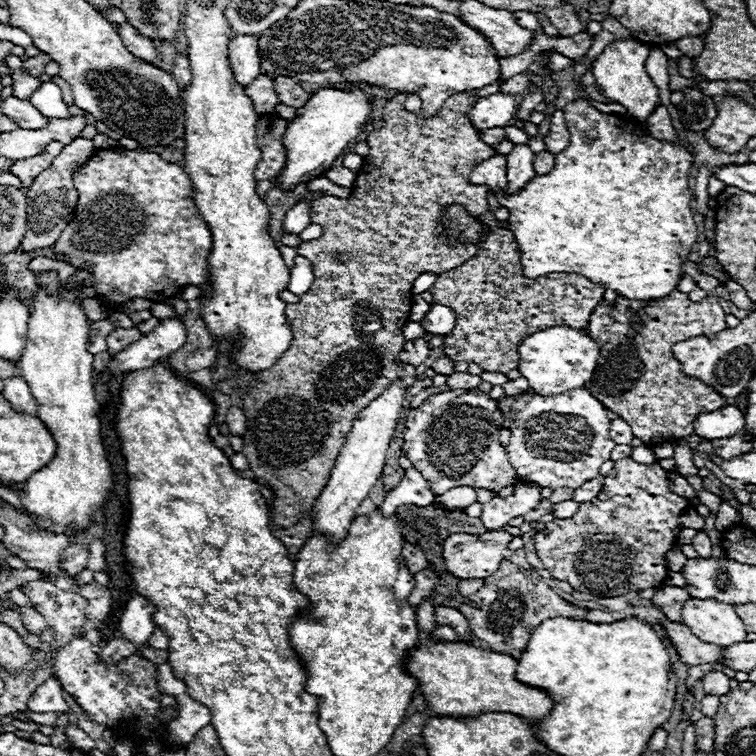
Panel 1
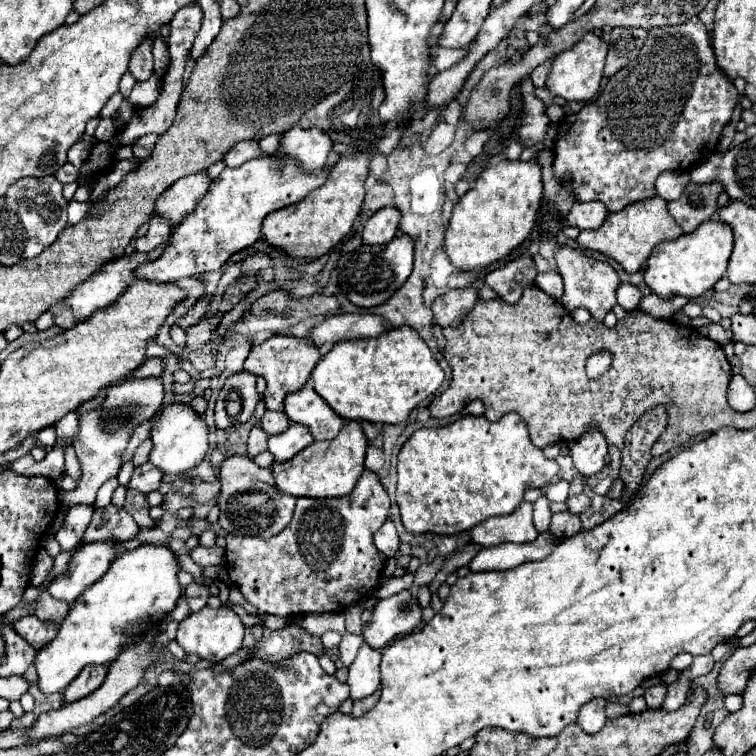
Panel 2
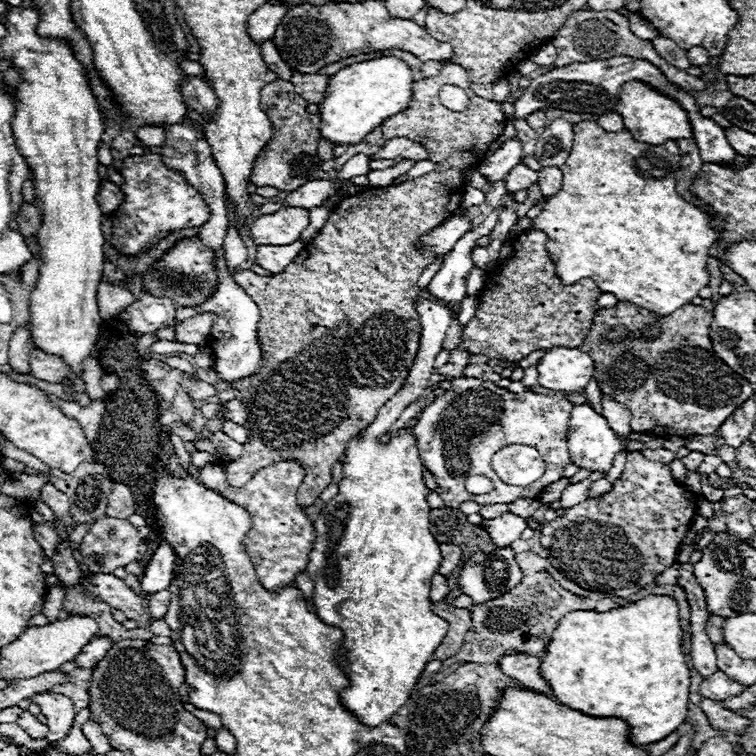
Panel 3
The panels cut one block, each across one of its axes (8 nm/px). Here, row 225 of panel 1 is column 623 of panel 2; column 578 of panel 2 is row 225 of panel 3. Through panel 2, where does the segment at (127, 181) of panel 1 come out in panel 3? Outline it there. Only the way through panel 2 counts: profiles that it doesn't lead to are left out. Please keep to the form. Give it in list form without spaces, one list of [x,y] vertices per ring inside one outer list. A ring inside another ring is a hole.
[[[148,152],[144,156],[124,158],[120,174],[124,178],[124,184],[120,184],[124,200],[120,208],[110,214],[110,244],[122,256],[138,256],[142,252],[148,252],[170,232],[182,228],[200,228],[210,218],[210,210],[202,196],[192,186],[188,186],[180,174],[164,168],[162,158],[158,154]]]

